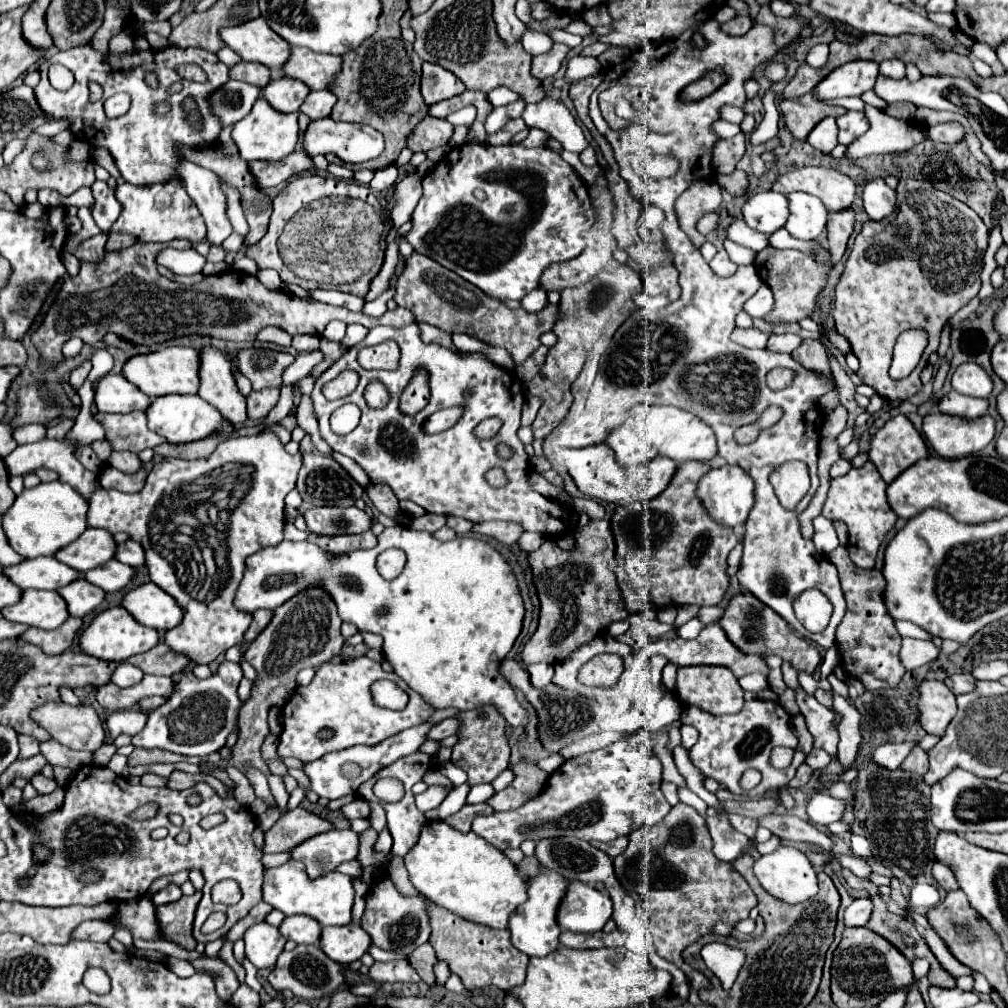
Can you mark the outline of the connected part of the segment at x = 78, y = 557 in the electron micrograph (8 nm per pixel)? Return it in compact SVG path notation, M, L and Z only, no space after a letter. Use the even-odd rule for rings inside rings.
M87 527L85 533L81 533L73 543L69 543L69 547L57 551L57 555L53 557L61 563L67 563L71 569L85 573L93 567L99 567L113 555L115 555L115 541L111 533Z

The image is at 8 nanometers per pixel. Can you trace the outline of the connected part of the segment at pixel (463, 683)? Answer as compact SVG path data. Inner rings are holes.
M393 525L387 527L377 539L377 547L369 551L353 551L349 555L337 557L335 561L331 555L325 555L325 551L309 541L283 539L279 545L265 547L247 559L247 567L235 595L235 607L245 613L273 609L285 603L289 595L295 595L305 587L323 585L333 595L343 621L351 621L359 627L359 631L371 631L385 639L383 655L391 663L393 671L433 709L455 707L459 711L469 711L479 707L495 707L511 727L525 729L529 723L529 713L519 705L513 687L499 673L499 663L513 647L525 613L511 567L493 547L473 537L457 537L453 541L441 543L425 531ZM391 547L403 549L407 563L397 579L387 581L379 575L375 559L381 551ZM381 607L389 609L385 617L379 617Z

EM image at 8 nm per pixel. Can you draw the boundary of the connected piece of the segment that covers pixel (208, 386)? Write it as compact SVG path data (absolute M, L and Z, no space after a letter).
M203 345L199 349L199 391L197 395L217 407L225 419L229 419L231 425L239 425L247 419L245 413L245 399L239 393L235 379L229 369L227 357L209 345Z

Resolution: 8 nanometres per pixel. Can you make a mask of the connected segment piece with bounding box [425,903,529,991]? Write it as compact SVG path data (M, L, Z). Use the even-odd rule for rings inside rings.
M427 903L427 915L431 923L431 945L435 941L435 953L439 959L449 963L449 969L457 973L467 989L481 989L481 987L497 987L497 989L511 989L525 981L525 969L529 957L517 951L509 939L507 929L493 929L487 925L479 925L467 919L461 919L435 903Z

